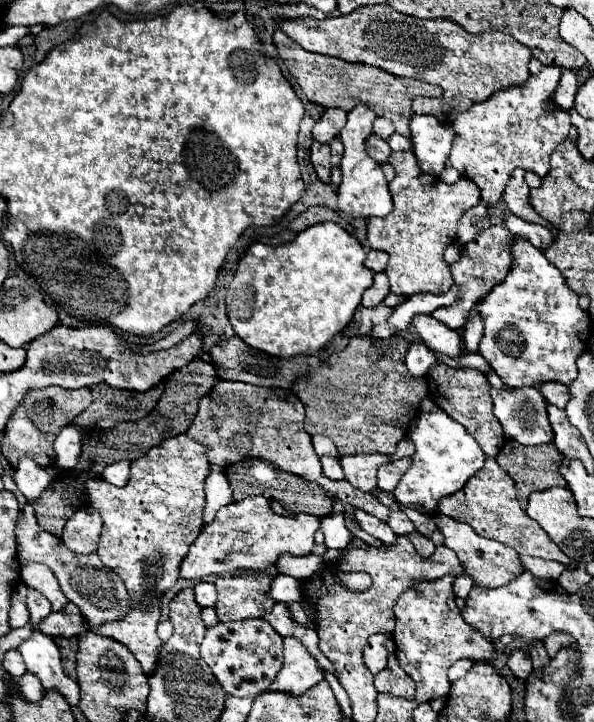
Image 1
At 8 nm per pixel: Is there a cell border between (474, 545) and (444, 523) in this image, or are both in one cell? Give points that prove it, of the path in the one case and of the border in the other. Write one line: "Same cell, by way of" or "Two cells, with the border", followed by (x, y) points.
Same cell, by way of (460, 535)

